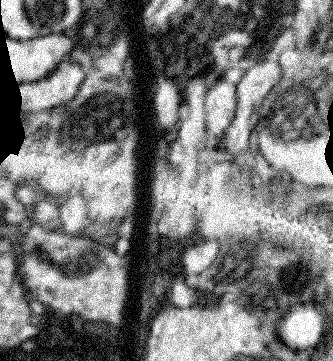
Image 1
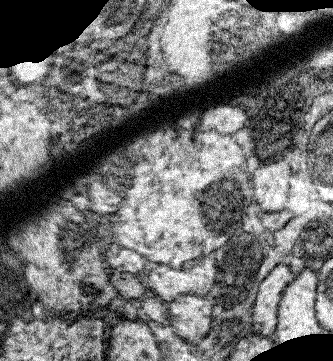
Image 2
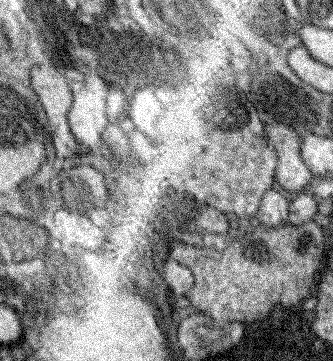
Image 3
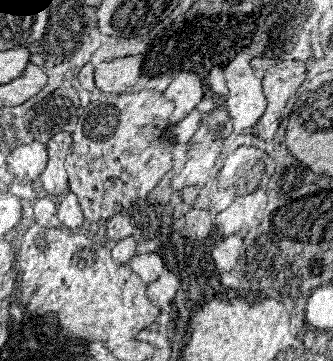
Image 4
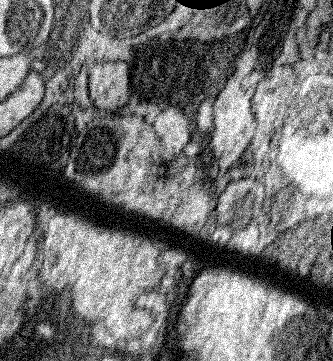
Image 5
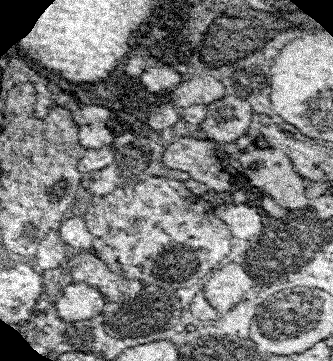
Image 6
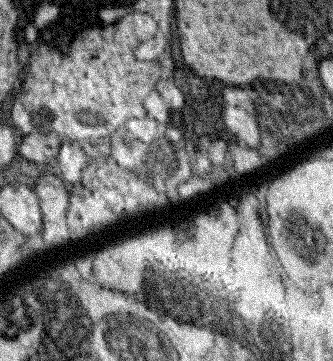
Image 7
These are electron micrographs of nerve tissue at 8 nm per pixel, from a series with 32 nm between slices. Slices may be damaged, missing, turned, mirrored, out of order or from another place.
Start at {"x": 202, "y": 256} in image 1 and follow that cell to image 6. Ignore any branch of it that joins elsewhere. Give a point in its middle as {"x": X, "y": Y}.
{"x": 157, "y": 80}

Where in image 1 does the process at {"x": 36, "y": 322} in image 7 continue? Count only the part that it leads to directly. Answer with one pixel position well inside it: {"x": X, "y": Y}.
{"x": 30, "y": 0}

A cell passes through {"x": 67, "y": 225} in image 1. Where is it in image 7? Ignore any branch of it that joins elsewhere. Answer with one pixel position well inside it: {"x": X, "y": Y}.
{"x": 70, "y": 157}

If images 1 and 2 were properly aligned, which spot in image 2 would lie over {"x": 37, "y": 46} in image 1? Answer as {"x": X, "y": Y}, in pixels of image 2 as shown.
{"x": 308, "y": 295}

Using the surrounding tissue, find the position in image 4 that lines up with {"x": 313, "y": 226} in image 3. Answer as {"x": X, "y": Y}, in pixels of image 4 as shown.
{"x": 35, "y": 227}

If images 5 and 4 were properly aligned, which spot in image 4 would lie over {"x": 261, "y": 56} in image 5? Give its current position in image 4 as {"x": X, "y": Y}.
{"x": 273, "y": 45}

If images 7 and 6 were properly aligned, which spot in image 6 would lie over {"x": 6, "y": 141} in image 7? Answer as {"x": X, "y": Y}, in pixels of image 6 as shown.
{"x": 26, "y": 273}

